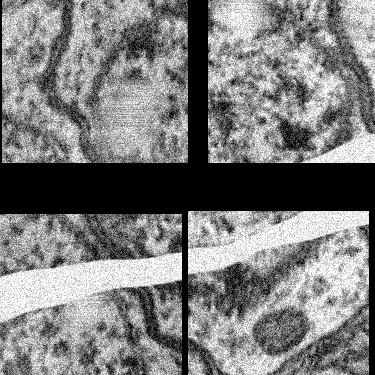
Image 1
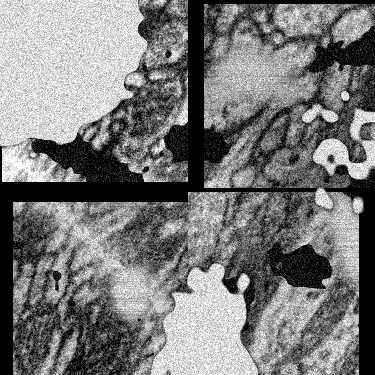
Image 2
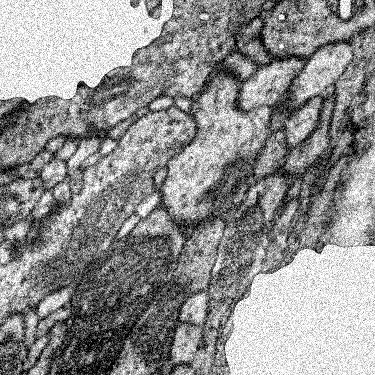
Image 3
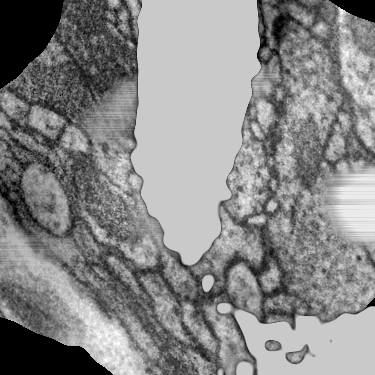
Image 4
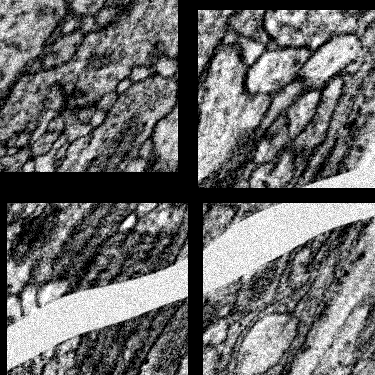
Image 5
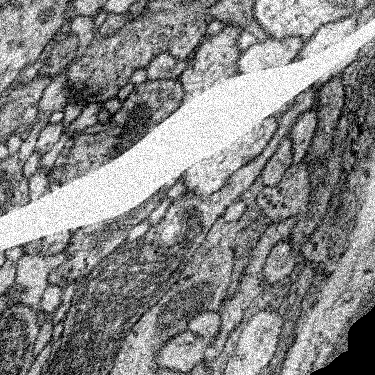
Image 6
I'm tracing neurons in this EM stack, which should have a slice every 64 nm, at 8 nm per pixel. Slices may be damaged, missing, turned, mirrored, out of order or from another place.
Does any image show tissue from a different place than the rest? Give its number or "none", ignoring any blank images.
1

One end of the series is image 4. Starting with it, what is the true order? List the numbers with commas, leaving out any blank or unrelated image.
4, 3, 5, 6, 2

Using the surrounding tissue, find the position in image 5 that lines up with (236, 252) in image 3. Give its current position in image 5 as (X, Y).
(258, 282)

